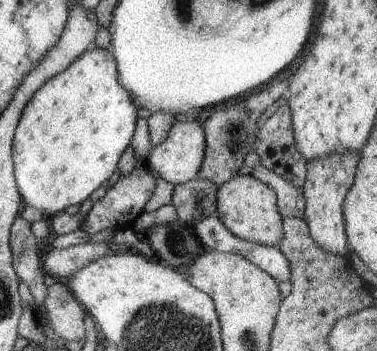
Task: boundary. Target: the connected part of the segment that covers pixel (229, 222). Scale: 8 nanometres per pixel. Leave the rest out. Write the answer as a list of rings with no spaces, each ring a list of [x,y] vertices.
[[[236,175],[217,188],[216,200],[216,214],[234,236],[273,247],[282,240],[283,218],[277,207],[277,196],[265,182],[252,175]]]

